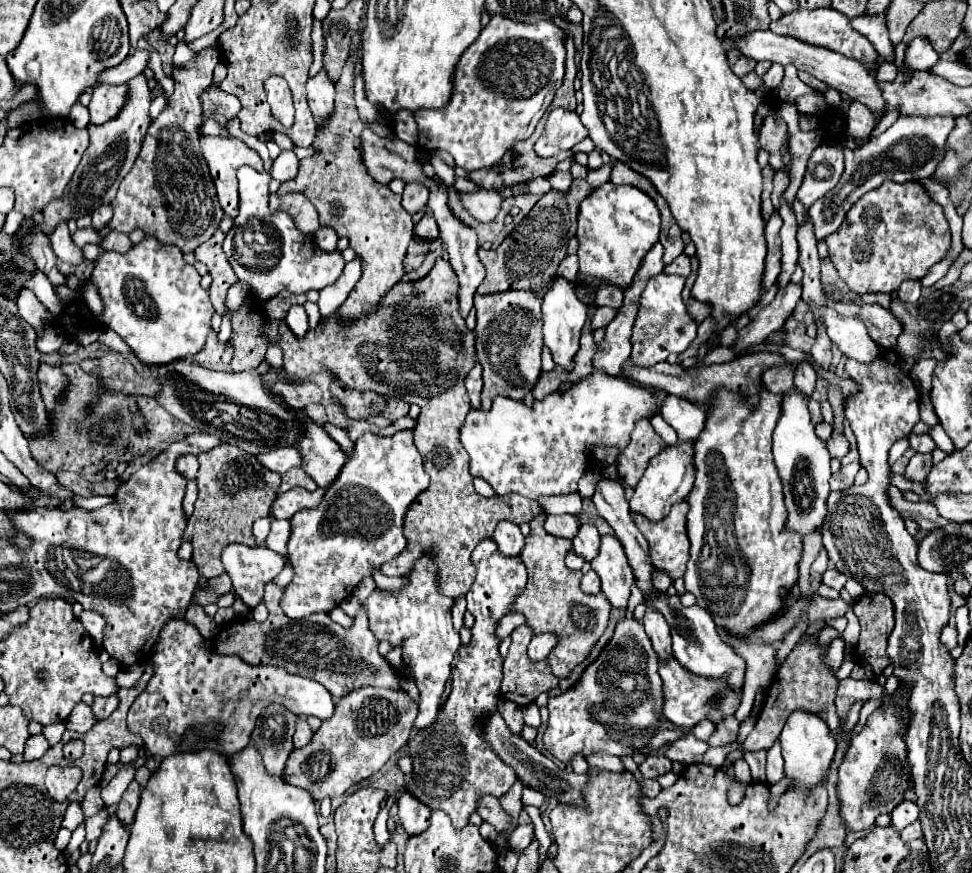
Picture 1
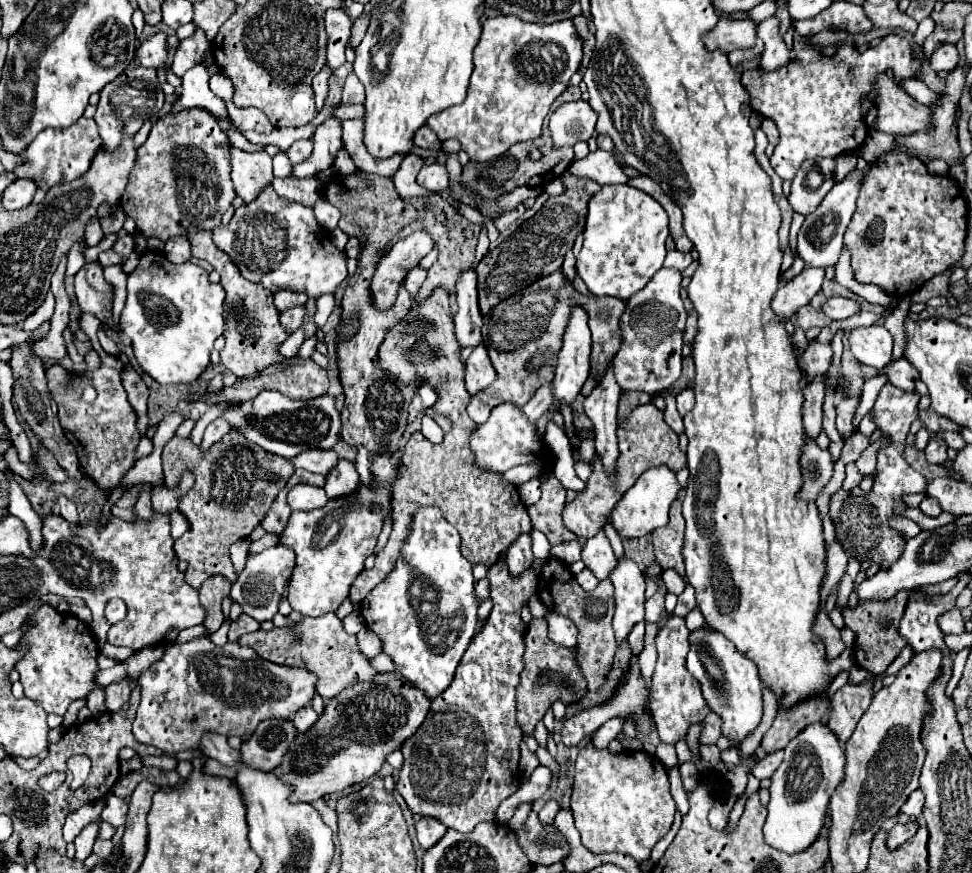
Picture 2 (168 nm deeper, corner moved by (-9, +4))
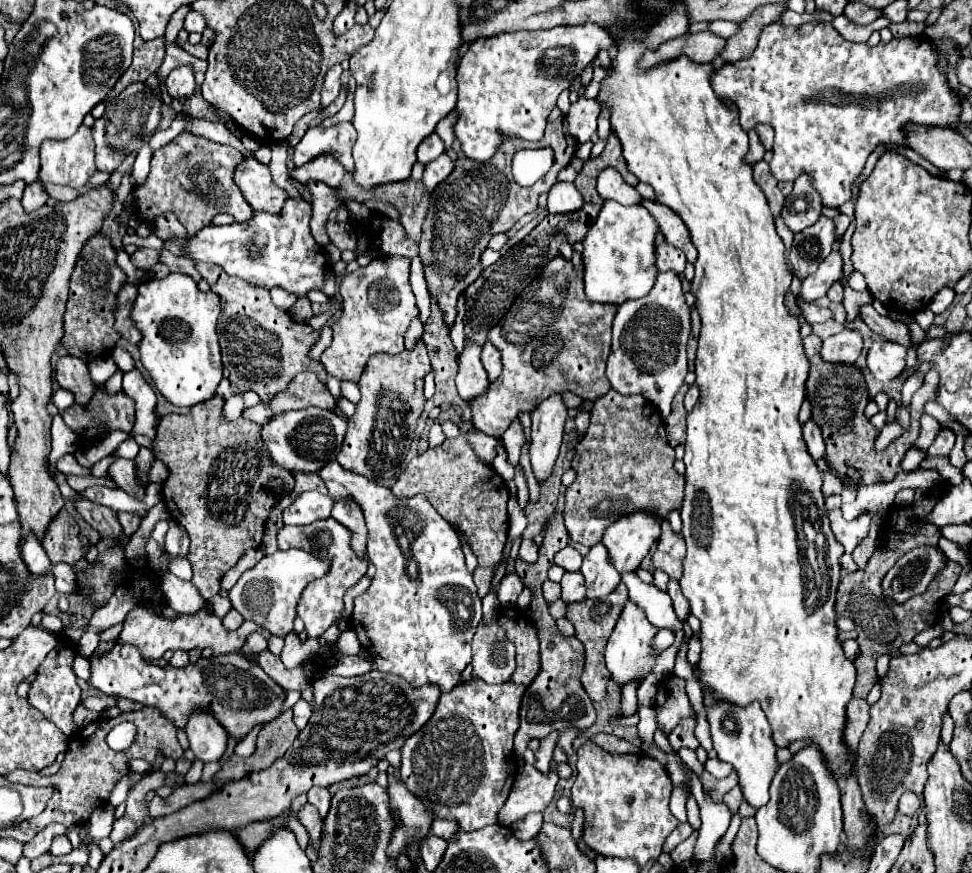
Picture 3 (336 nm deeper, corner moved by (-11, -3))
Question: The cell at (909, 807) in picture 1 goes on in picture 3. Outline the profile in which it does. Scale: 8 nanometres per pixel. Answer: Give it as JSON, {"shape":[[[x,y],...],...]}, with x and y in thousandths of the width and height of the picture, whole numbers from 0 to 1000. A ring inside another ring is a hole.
{"shape":[[[934,906],[934,908],[930,908],[928,913],[926,913],[926,924],[924,924],[924,929],[928,931],[928,934],[940,934],[940,929],[947,924],[947,913],[942,911],[942,908],[938,908],[938,906]]]}

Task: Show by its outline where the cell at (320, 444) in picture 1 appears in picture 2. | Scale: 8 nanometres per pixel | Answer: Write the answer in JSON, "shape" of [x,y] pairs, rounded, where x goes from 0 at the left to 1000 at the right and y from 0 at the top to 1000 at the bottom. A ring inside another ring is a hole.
{"shape":[[[350,525],[348,534],[344,534],[344,538],[340,538],[340,545],[335,545],[333,561],[337,570],[350,570],[366,564],[368,554],[370,554],[370,548],[364,536],[364,529]]]}

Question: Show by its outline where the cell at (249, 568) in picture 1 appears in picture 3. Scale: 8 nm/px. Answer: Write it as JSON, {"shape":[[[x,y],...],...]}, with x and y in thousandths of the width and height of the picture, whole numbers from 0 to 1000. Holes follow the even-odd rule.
{"shape":[[[296,629],[284,631],[280,636],[272,636],[259,652],[251,654],[245,668],[237,675],[239,695],[255,711],[265,714],[267,718],[276,721],[280,727],[294,730],[300,723],[300,714],[305,709],[305,693],[309,688],[311,677],[323,663],[333,661],[337,656],[340,643],[329,640],[321,633],[311,629]]]}

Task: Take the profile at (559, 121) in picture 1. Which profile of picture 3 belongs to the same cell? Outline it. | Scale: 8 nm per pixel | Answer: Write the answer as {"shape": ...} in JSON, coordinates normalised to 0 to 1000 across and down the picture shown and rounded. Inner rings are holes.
{"shape":[[[597,111],[582,132],[584,150],[595,164],[607,162],[607,155],[613,150],[613,136],[617,132],[617,118],[613,113]]]}

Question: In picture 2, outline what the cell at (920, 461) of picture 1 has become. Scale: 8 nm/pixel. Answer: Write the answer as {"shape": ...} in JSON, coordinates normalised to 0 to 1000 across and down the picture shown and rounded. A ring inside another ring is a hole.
{"shape":[[[959,502],[959,504],[955,506],[955,511],[951,513],[953,527],[955,527],[957,532],[965,532],[965,534],[969,534],[969,532],[975,527],[975,522],[973,522],[973,513],[975,513],[975,511],[973,511],[969,504]]]}

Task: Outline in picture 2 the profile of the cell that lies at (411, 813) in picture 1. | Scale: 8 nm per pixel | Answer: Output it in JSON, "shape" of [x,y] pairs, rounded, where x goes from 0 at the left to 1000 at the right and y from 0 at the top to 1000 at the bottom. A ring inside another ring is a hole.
{"shape":[[[432,937],[428,942],[428,955],[432,969],[438,974],[459,955],[459,946],[455,946],[455,942],[451,942],[449,937]]]}

